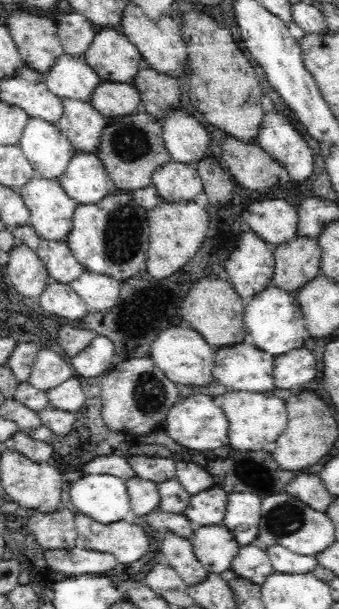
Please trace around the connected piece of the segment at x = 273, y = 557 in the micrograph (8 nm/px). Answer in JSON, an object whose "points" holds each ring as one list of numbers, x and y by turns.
{"points":[[258,539,252,544,265,550,269,555,273,569,278,573,306,574,306,572,312,572,319,564,316,557,294,554,286,550,281,544,274,544,274,546,268,546,269,548,266,548,263,542]]}

